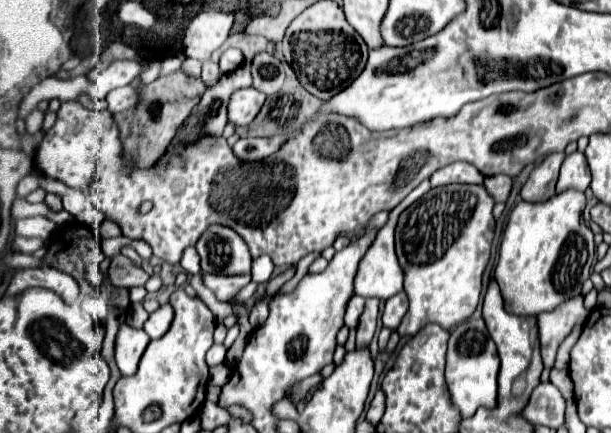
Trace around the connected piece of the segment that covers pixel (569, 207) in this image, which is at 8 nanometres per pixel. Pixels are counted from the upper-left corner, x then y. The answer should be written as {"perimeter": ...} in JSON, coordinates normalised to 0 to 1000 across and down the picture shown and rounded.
{"perimeter":[[[954,443],[908,448],[899,467],[849,467],[843,476],[823,536],[820,591],[810,619],[810,647],[820,661],[833,725],[882,730],[951,679],[951,661],[974,610],[971,536],[954,513],[954,485]]]}

